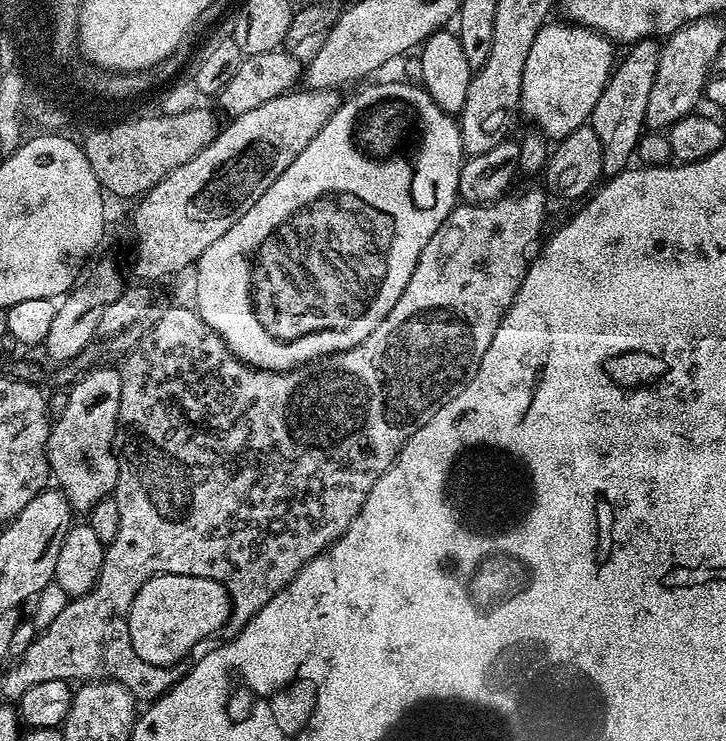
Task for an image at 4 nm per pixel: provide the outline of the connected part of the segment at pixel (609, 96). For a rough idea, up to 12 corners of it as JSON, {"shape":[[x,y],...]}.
{"shape":[[659,39],[637,40],[613,67],[590,127],[601,173],[633,163],[658,70]]}

